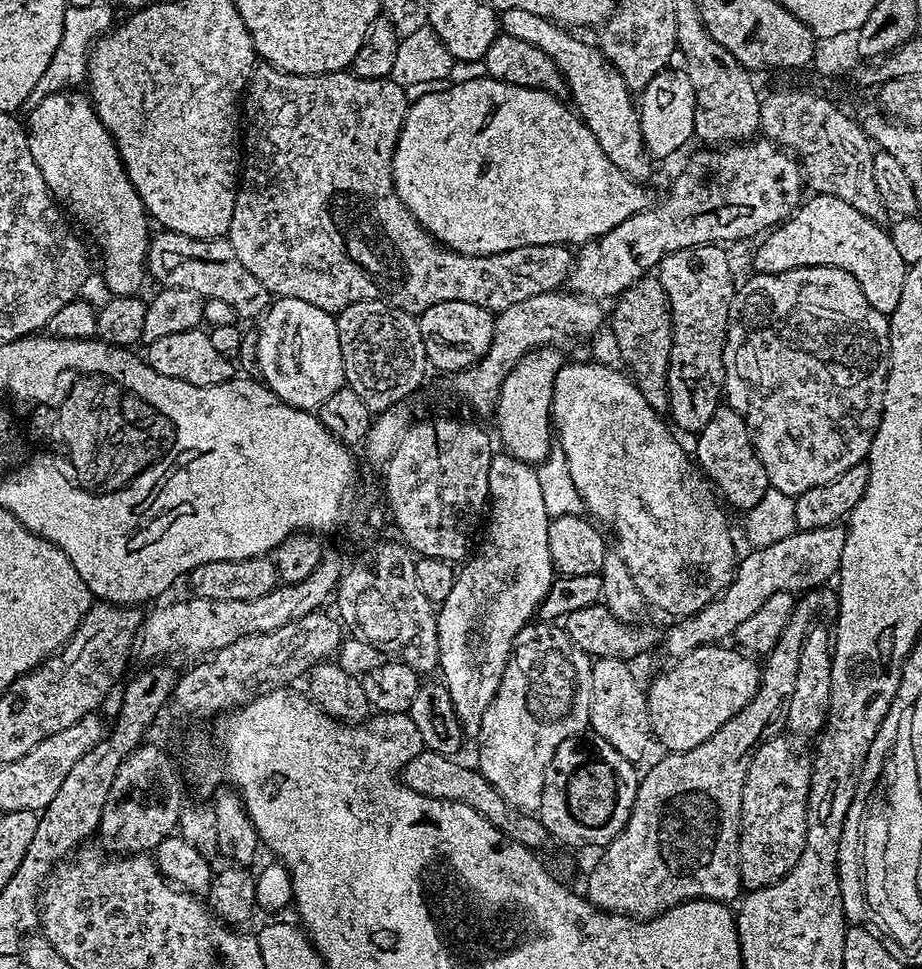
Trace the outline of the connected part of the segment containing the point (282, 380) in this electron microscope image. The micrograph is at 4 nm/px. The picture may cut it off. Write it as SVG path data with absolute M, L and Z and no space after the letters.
M277 297L268 307L262 321L262 330L258 336L256 356L260 368L259 375L263 383L285 404L292 408L315 411L330 398L331 394L345 387L344 363L342 362L341 343L335 317L310 302L298 298Z

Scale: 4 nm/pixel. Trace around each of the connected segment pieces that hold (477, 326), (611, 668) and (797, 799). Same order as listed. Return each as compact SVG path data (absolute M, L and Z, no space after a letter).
M438 302L419 313L418 323L422 342L426 346L429 365L440 372L455 374L477 364L490 350L496 325L493 313L470 302Z
M597 657L593 661L592 673L594 674L594 692L595 698L591 704L591 731L603 738L604 741L610 743L618 754L622 754L628 761L638 764L645 756L646 750L652 743L652 723L650 722L649 706L647 693L643 685L639 684L635 674L630 670L631 665L616 657Z
M781 734L761 744L748 761L738 833L740 882L748 892L774 886L802 858L814 759L804 744L795 734Z

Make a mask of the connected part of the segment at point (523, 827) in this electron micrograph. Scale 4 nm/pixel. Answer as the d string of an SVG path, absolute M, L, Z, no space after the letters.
M421 750L416 756L410 758L402 766L402 783L410 790L414 790L423 796L438 798L439 800L453 800L459 804L465 804L473 808L478 814L485 816L495 828L500 829L513 844L521 844L533 850L541 850L550 844L548 831L542 826L542 822L535 815L527 812L519 812L475 767L467 768L459 764L459 759L443 756L437 752Z

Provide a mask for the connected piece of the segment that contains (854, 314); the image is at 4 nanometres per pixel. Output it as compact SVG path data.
M795 268L789 272L779 272L769 276L756 274L753 277L753 280L745 282L744 288L742 284L736 299L732 301L732 315L728 318L728 339L724 342L724 396L726 397L727 407L735 410L746 422L748 433L752 436L752 445L756 447L758 458L768 475L769 485L782 490L782 494L795 498L806 490L810 490L810 486L822 486L826 482L834 482L834 478L846 474L846 470L850 470L850 466L858 466L867 461L868 451L874 442L874 434L880 425L880 416L884 413L884 391L888 381L888 347L890 346L890 338L888 337L889 317L882 315L878 310L874 310L874 306L870 306L870 302L866 302L866 294L862 294L862 286L858 286L856 279L850 274L846 274L846 270L838 270L837 268Z

